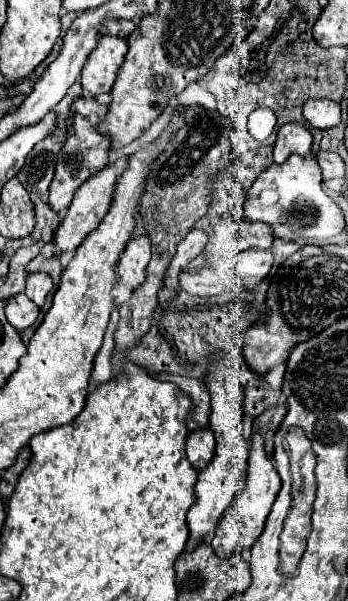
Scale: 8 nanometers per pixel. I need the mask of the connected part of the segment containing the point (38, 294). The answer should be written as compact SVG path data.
M33 272L33 274L27 276L25 294L27 294L37 306L43 306L45 296L49 294L51 288L53 288L53 280L51 280L49 274L45 274L45 272Z

